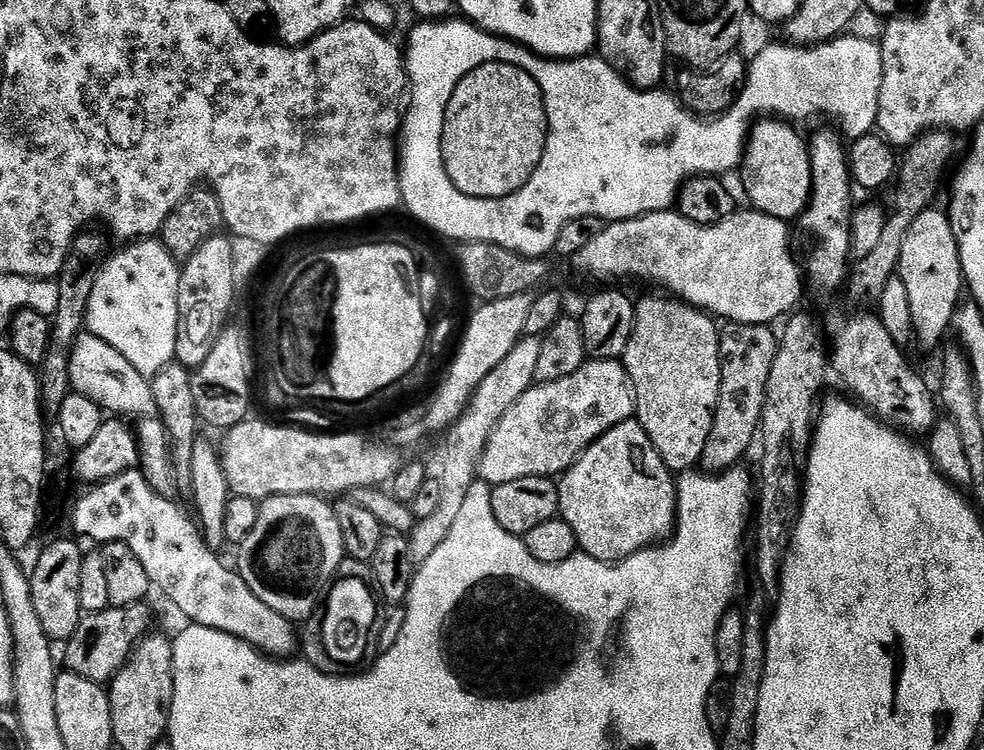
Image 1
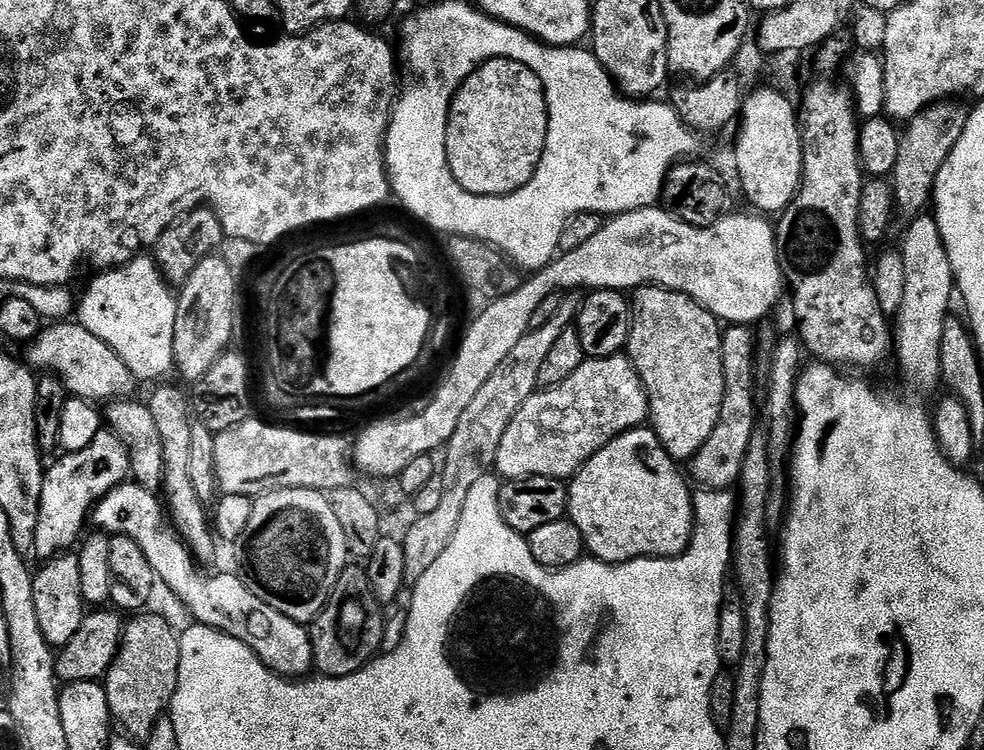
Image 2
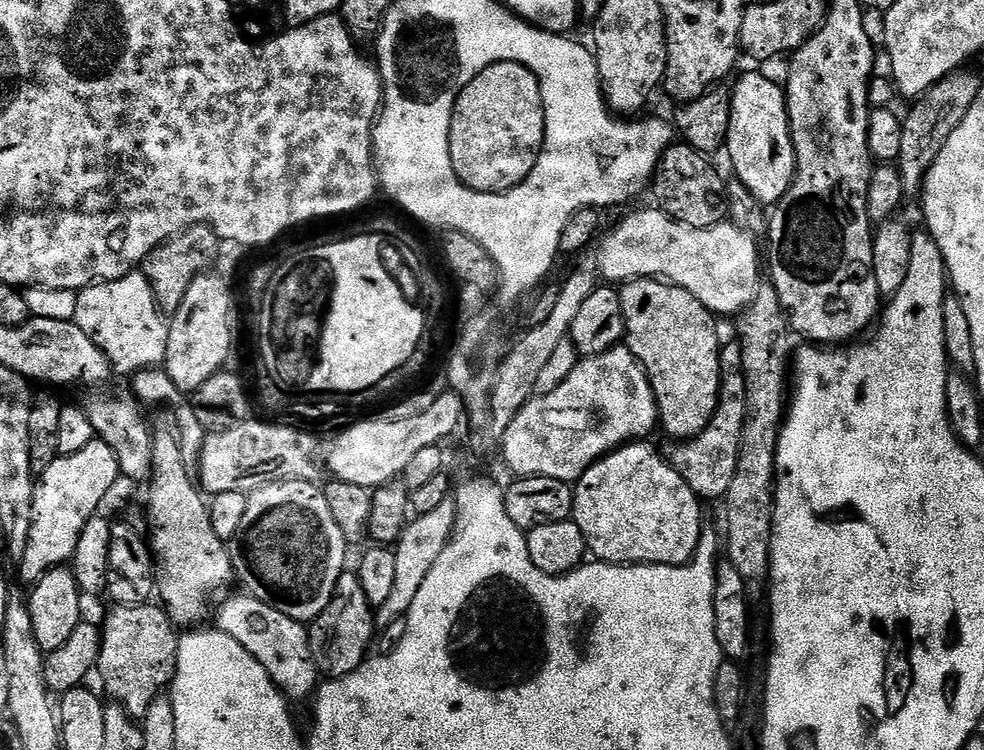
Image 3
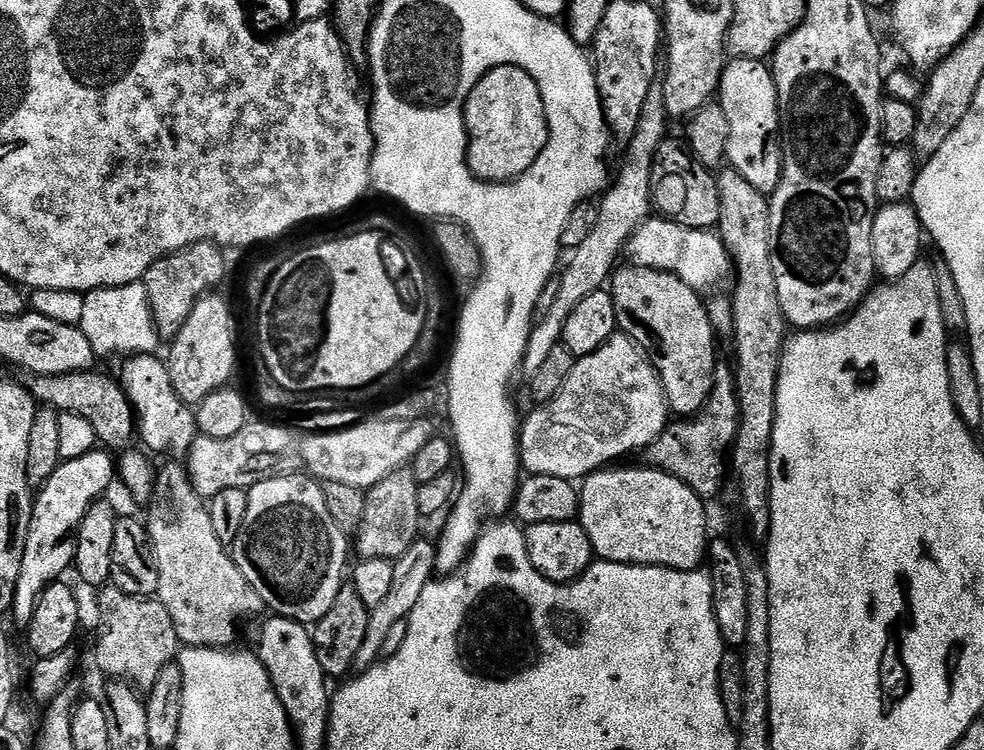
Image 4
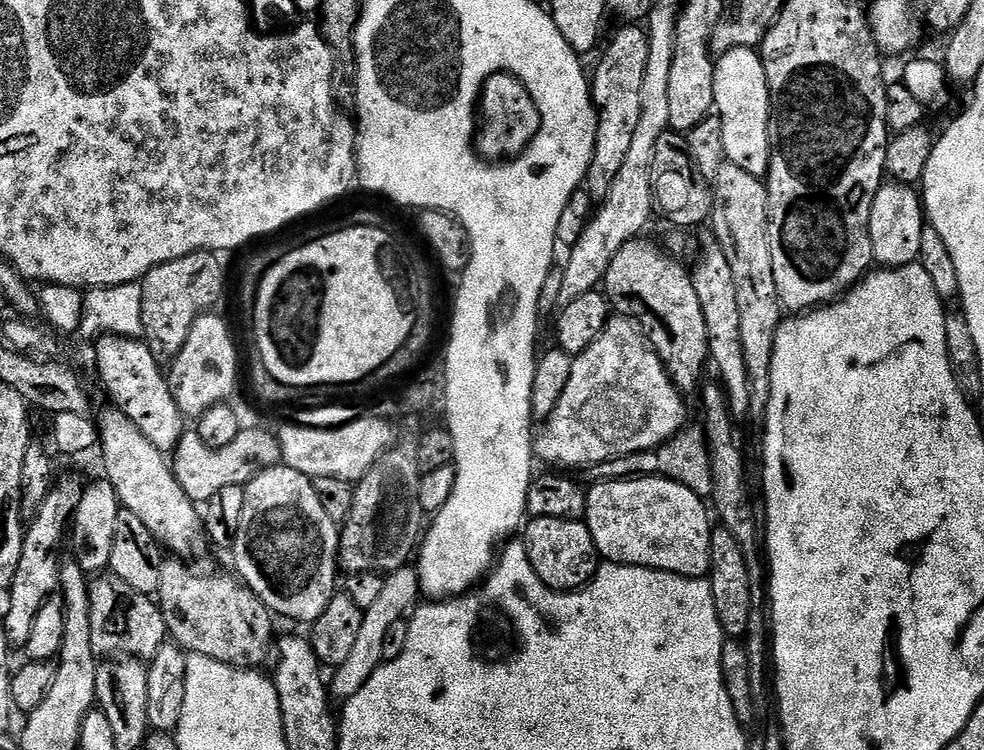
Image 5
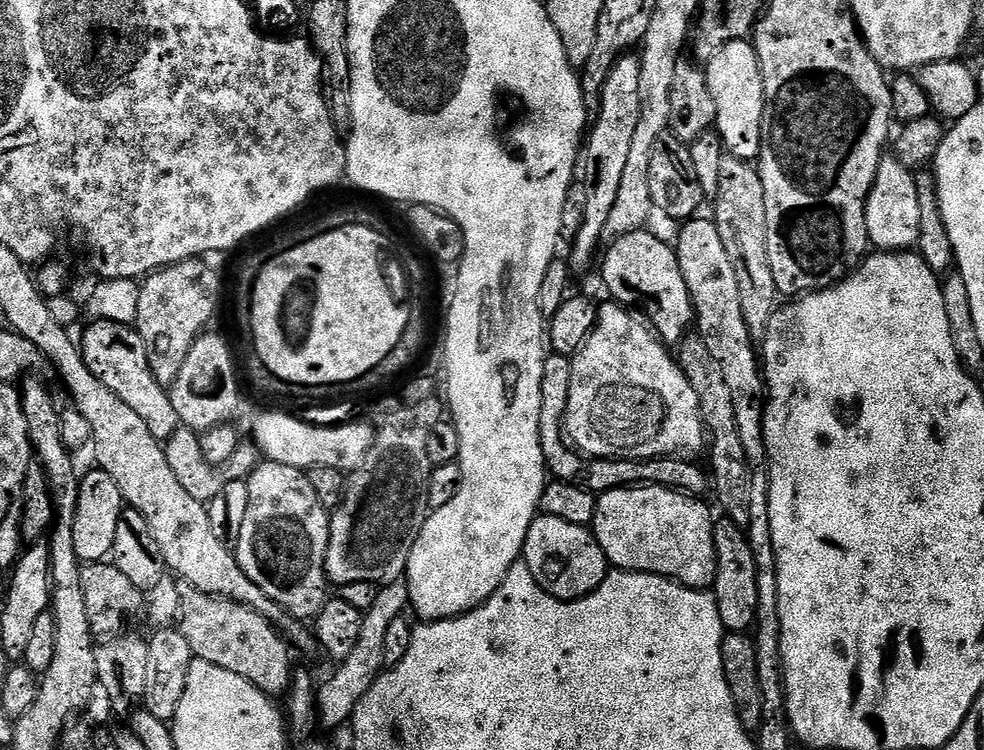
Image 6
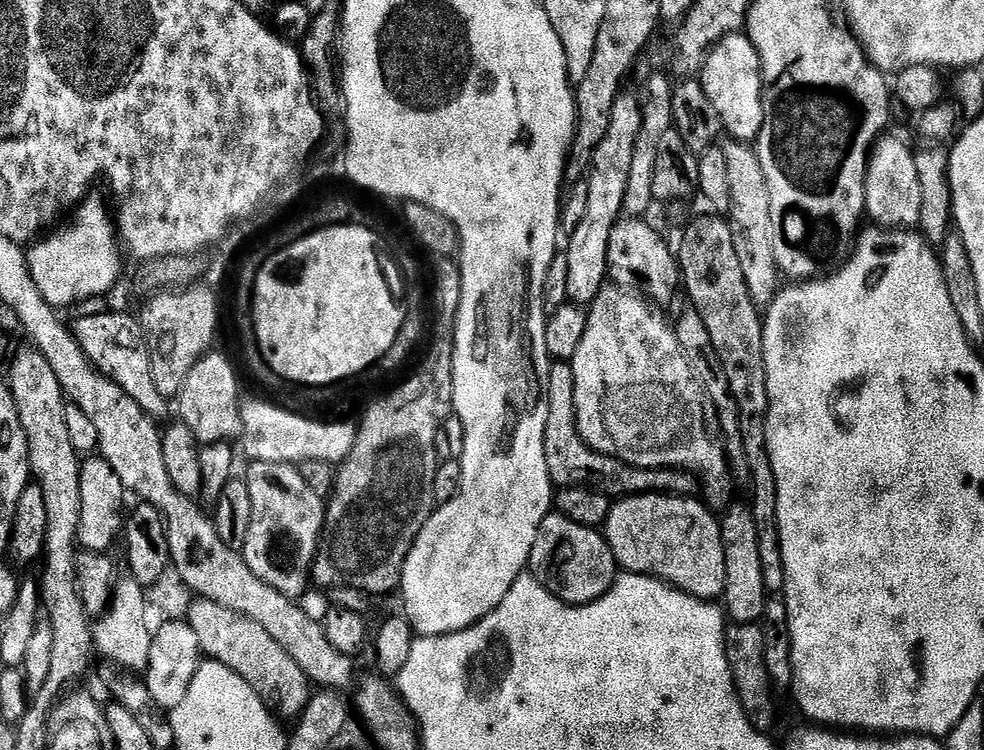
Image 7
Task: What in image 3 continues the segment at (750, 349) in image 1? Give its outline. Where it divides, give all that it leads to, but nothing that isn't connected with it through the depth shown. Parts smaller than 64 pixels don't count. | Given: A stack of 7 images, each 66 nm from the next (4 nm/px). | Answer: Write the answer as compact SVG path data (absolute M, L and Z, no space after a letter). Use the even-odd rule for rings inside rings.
M725 343L720 349L720 401L714 410L714 418L710 418L702 434L673 443L673 448L666 452L667 464L682 474L682 482L686 482L701 501L723 501L730 490L730 481L738 467L738 446L742 446L742 426L746 426L746 378L742 370L742 350L739 343Z

